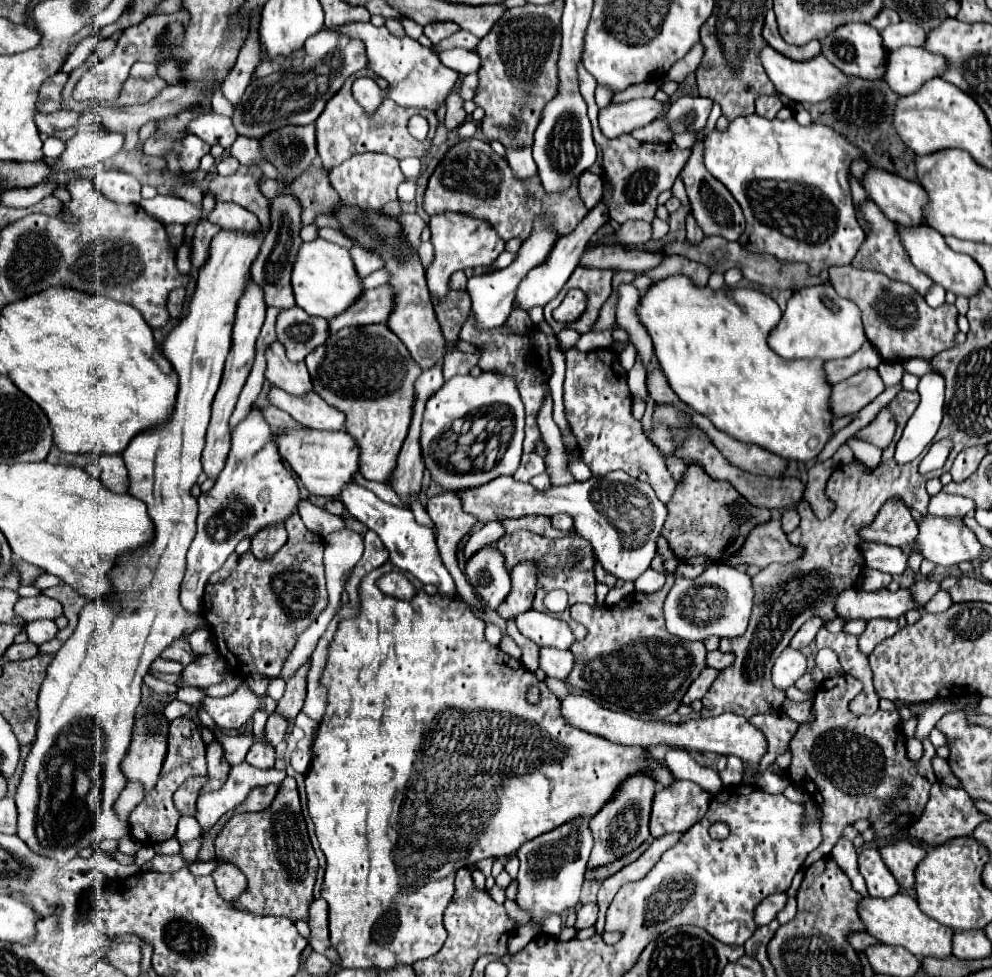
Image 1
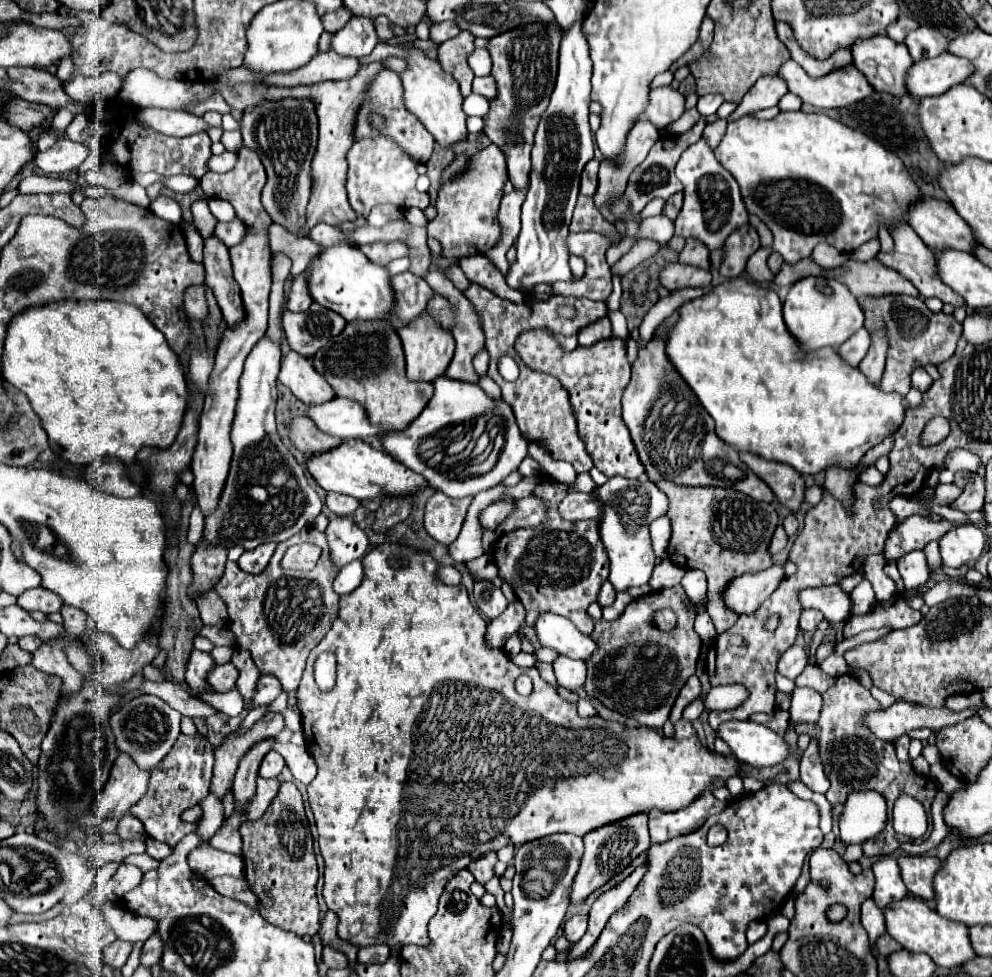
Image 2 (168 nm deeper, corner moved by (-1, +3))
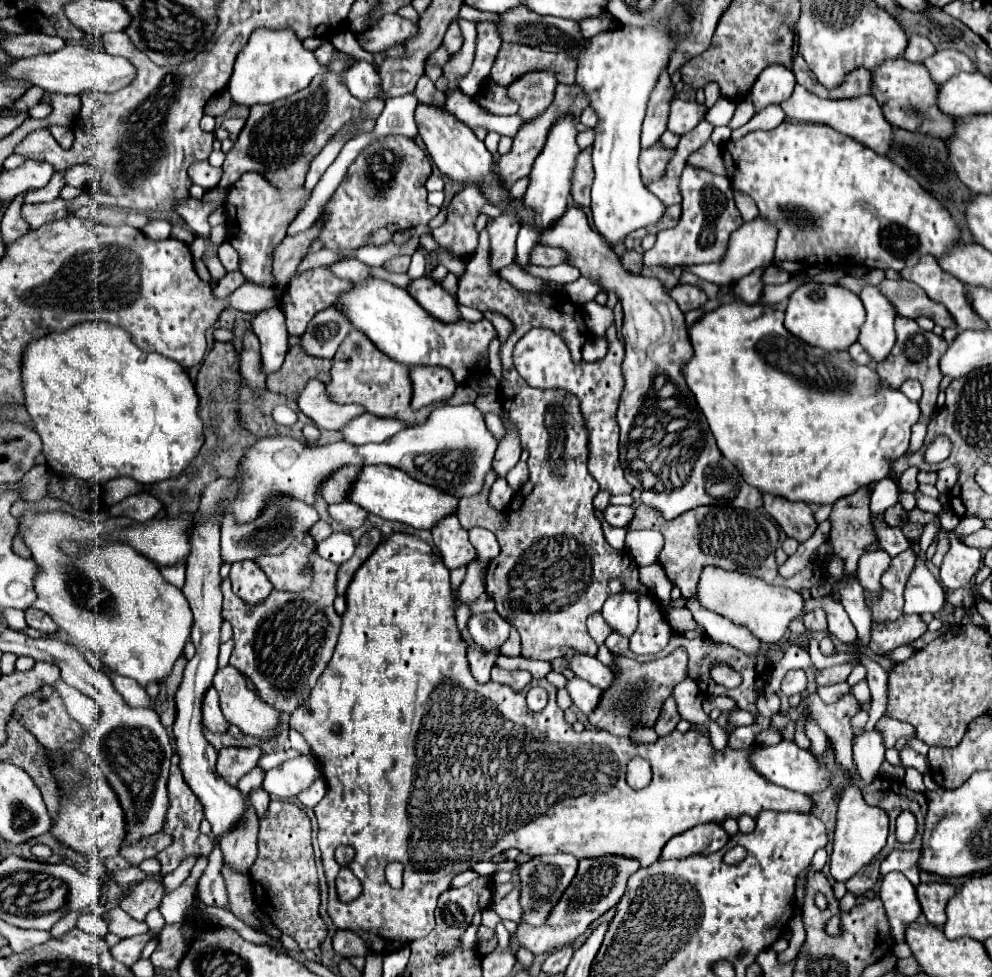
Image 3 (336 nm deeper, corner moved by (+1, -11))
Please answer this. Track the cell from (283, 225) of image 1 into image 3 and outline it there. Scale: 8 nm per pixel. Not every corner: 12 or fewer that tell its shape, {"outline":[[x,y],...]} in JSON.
{"outline":[[342,54],[308,88],[250,108],[218,186],[260,172],[282,190],[344,120],[380,116],[342,84]]}

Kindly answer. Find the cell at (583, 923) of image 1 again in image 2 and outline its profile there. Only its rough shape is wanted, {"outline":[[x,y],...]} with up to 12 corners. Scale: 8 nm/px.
{"outline":[[576,914],[564,924],[568,942],[584,936],[588,914]]}

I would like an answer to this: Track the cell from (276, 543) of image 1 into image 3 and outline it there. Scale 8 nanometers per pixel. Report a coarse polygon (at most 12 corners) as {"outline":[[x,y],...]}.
{"outline":[[252,560],[232,564],[234,594],[260,604],[272,584]]}

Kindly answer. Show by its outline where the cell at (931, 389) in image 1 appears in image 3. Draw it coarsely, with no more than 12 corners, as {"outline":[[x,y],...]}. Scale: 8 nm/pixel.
{"outline":[[906,380],[900,386],[910,400],[922,398],[918,380]]}

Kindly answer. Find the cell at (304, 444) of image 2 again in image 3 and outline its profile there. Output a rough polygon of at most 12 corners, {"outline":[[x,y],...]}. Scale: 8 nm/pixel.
{"outline":[[344,466],[322,484],[328,504],[346,502],[358,466]]}

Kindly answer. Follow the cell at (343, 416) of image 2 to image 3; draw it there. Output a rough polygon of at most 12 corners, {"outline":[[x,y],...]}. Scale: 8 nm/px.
{"outline":[[370,412],[354,418],[342,438],[350,444],[384,442],[408,424]]}

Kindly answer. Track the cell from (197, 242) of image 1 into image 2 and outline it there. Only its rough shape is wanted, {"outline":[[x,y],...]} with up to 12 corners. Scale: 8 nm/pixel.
{"outline":[[204,242],[204,284],[212,288],[228,326],[242,316],[228,248]]}

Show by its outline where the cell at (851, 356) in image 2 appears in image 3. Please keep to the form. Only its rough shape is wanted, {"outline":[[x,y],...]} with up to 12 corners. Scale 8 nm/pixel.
{"outline":[[860,342],[848,348],[850,356],[858,364],[870,364],[868,352]]}

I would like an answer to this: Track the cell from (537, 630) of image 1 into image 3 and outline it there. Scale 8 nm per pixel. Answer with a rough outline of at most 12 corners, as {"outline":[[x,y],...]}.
{"outline":[[568,656],[578,678],[608,690],[612,670],[594,656]]}

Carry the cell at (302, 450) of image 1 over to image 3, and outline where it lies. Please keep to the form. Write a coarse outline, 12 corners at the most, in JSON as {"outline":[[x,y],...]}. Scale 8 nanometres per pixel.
{"outline":[[364,466],[348,500],[432,530],[458,498],[400,468]]}

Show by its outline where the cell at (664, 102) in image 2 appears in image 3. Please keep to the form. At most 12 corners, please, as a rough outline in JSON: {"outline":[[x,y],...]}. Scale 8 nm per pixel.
{"outline":[[696,100],[672,102],[668,130],[680,136],[704,120],[708,108]]}

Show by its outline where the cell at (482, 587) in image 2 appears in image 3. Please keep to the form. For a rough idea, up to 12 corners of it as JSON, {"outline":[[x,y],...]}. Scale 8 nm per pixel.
{"outline":[[496,612],[472,616],[472,640],[484,652],[498,650],[510,624]]}

